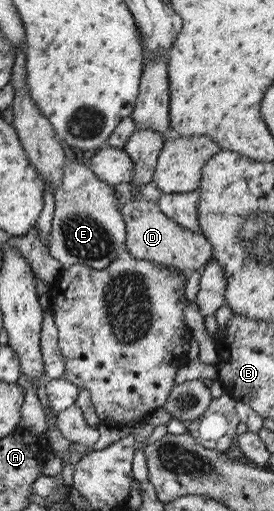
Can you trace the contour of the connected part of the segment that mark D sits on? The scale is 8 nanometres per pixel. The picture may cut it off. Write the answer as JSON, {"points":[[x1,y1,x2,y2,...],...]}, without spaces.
{"points":[[144,198,125,202,119,210,125,229,125,250,132,258,151,263,152,267,175,269,184,274,201,272,211,259,212,246,200,234,182,229,168,221,158,210,156,202]]}

